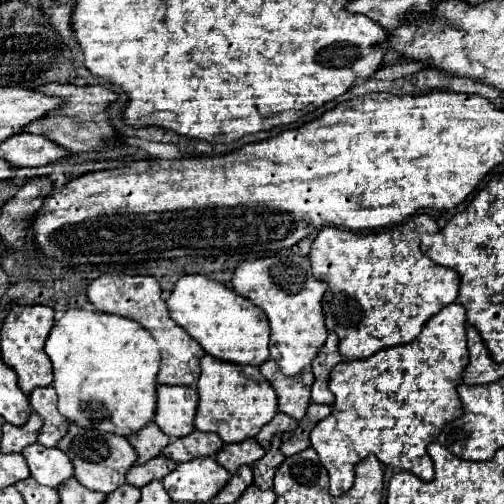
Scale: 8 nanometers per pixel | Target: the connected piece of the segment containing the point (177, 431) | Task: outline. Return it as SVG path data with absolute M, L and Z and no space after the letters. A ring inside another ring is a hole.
M158 386L154 422L170 438L188 436L194 430L198 392L194 386Z

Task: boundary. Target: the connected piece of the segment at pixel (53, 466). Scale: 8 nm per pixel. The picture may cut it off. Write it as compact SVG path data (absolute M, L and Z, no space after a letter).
M36 442L24 448L22 456L26 458L32 478L38 484L58 488L64 480L74 476L74 466L60 448L46 448Z

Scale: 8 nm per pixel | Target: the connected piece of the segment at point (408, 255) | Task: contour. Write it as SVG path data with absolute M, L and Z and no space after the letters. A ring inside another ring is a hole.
M416 214L412 220L384 230L352 232L330 226L318 232L310 252L312 276L328 282L328 292L322 300L326 328L338 334L338 348L346 360L364 360L384 348L412 342L430 316L440 312L446 304L456 302L460 276L452 268L434 264L420 252L420 234L424 232L438 232L436 220L428 214Z

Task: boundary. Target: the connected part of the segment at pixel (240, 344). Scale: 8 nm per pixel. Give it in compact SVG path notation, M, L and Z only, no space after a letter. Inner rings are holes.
M198 274L182 276L168 298L168 310L172 320L184 328L204 348L206 354L242 366L260 366L268 360L268 318L248 298L238 296L234 290L226 288L220 282Z

